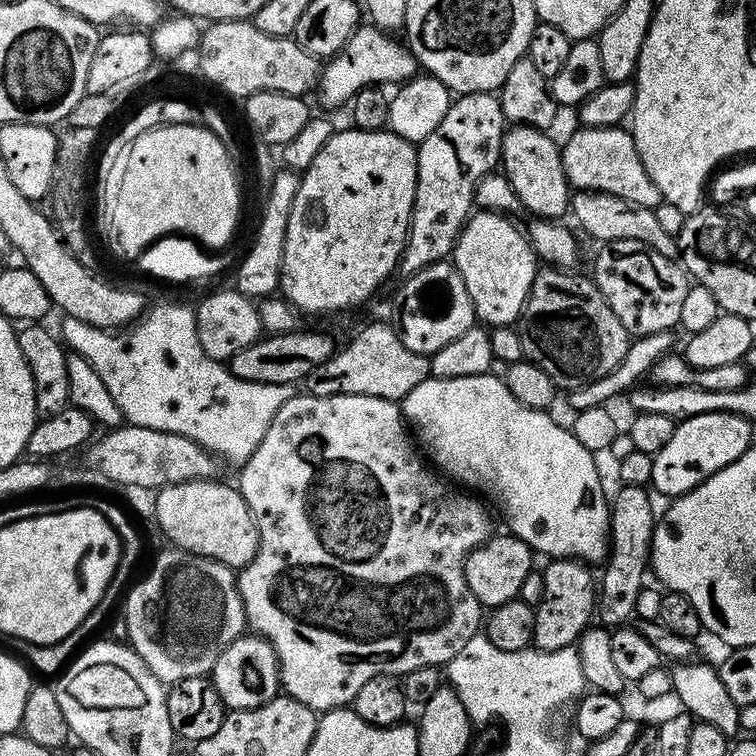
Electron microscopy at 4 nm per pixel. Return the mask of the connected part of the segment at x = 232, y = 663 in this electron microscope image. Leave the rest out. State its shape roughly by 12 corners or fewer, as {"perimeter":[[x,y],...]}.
{"perimeter":[[241,634],[210,673],[225,709],[281,691],[272,643]]}

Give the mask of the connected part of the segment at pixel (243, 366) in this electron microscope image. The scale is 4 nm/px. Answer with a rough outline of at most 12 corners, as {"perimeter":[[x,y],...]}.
{"perimeter":[[324,332],[265,335],[227,361],[246,382],[299,385],[336,353]]}

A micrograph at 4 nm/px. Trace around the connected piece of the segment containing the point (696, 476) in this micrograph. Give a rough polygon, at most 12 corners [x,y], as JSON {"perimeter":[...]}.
{"perimeter":[[729,412],[679,421],[652,457],[667,498],[694,490],[750,447]]}

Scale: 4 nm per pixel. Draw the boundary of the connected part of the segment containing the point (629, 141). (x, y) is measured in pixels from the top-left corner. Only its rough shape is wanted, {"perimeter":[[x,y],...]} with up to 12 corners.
{"perimeter":[[580,126],[560,150],[573,189],[653,210],[627,127]]}

